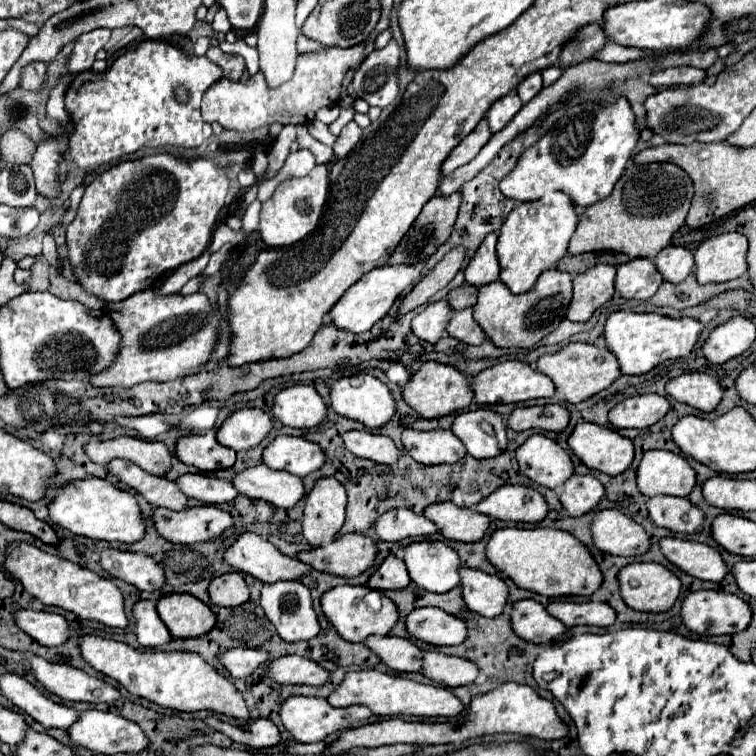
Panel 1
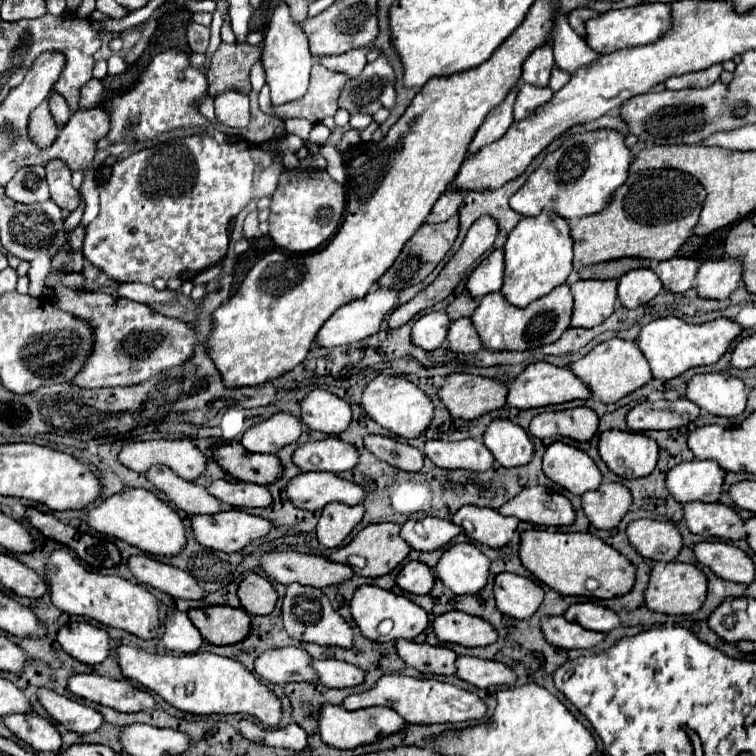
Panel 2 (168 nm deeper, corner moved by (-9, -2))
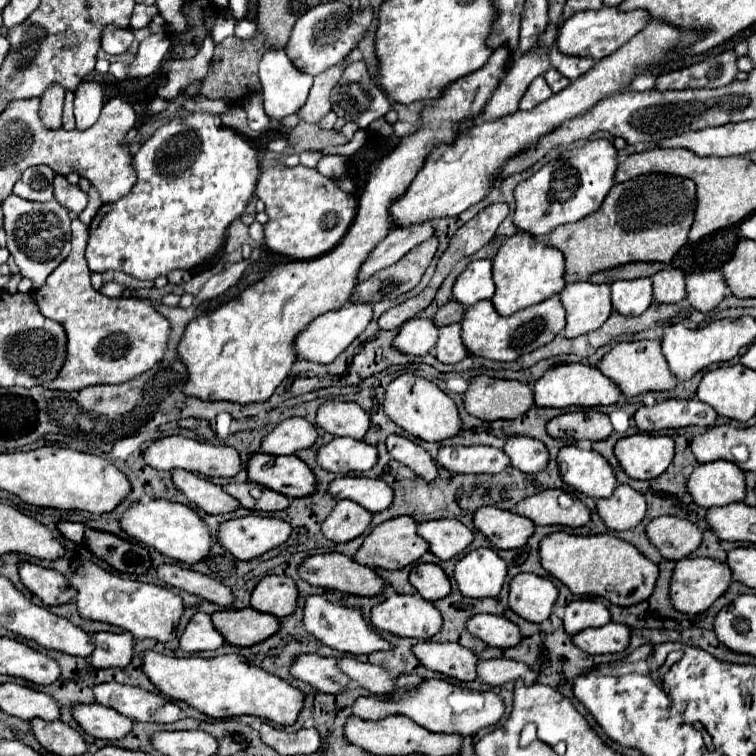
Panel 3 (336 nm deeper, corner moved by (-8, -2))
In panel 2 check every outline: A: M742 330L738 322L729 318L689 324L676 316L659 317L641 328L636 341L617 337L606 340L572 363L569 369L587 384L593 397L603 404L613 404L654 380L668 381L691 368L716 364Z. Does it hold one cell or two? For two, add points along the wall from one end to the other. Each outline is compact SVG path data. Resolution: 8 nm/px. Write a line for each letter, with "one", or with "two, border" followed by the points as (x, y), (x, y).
A: two, border (636, 340), (637, 346), (642, 352), (654, 379)

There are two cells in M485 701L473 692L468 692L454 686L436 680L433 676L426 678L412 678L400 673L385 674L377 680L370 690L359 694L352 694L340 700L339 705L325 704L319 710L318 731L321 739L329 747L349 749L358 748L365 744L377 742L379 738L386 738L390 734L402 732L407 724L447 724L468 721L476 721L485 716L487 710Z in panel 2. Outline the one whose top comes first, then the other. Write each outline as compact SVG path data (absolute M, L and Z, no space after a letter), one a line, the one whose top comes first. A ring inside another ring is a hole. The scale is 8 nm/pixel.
M400 673L383 675L373 688L345 697L340 700L340 704L350 711L371 708L371 706L390 707L396 710L407 724L416 725L476 721L482 719L487 712L485 701L473 692L436 680L433 676L412 678Z
M325 704L319 711L319 736L327 746L338 749L352 749L372 744L372 742L377 742L379 738L398 734L407 727L404 718L396 710L386 706L371 706L371 708L350 711L341 704Z

